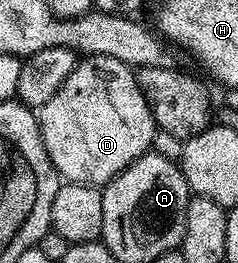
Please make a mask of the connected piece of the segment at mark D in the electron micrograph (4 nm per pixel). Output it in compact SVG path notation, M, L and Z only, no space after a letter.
M91 55L82 58L78 62L77 68L71 73L71 77L67 77L67 81L63 81L59 93L55 93L55 97L51 97L51 101L47 101L47 105L40 107L39 122L41 124L43 145L47 145L47 153L51 157L51 161L62 180L70 183L92 183L94 185L110 183L119 172L126 171L140 155L146 154L152 148L153 138L159 129L157 121L153 118L149 108L149 103L145 99L145 94L139 89L134 68L128 67L123 61L115 61L115 57L107 57L106 55Z

